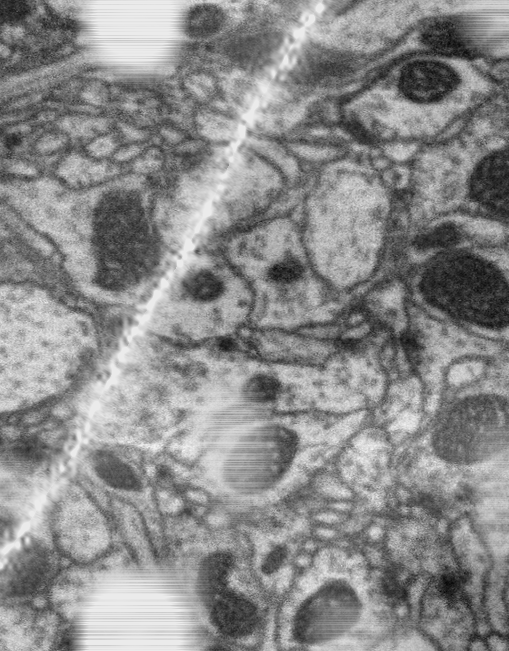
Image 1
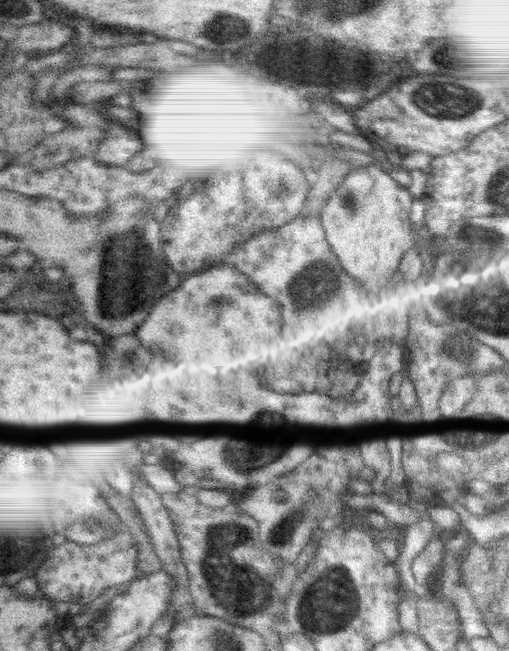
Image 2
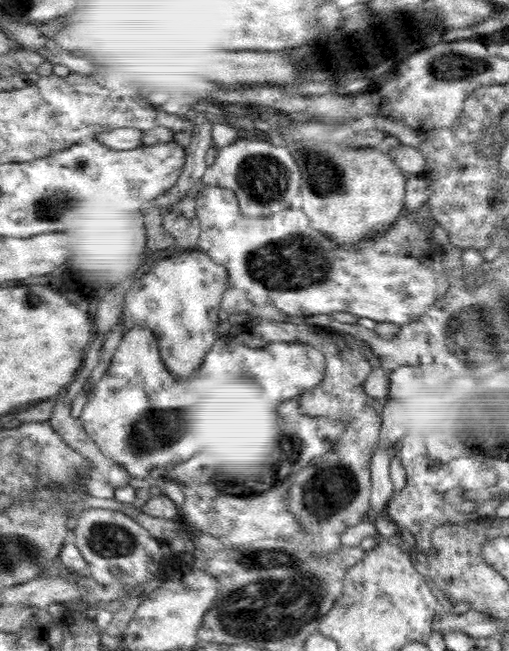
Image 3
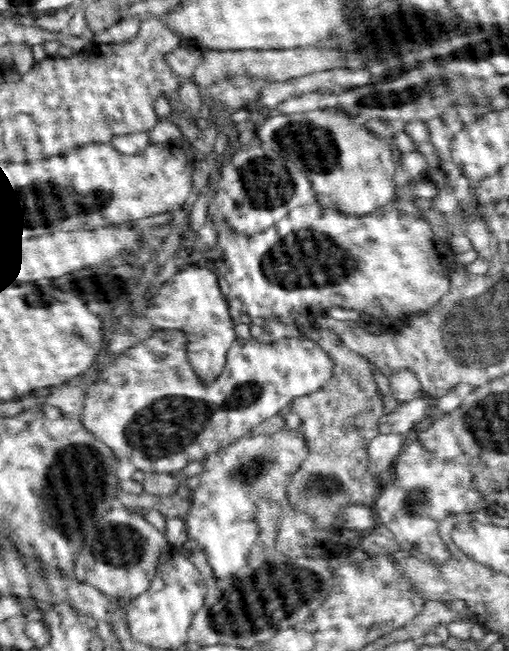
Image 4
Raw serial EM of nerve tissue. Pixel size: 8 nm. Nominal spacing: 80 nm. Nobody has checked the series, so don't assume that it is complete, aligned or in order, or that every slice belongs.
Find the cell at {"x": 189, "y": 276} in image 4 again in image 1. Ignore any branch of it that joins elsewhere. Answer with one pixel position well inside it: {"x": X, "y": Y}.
{"x": 201, "y": 299}

